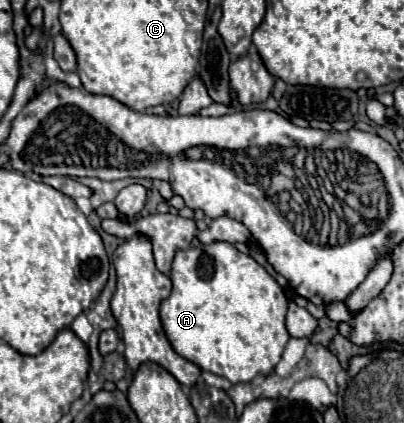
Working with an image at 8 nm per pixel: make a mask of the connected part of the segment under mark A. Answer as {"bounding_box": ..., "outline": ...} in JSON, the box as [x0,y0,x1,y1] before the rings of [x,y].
{"bounding_box":[159,243,289,383],"outline":[[[209,243],[185,249],[173,259],[171,281],[171,295],[163,299],[159,313],[165,335],[181,357],[189,359],[203,371],[229,379],[231,383],[249,383],[257,375],[269,375],[275,371],[289,341],[285,329],[287,297],[279,283],[253,257],[237,251],[231,243]]]}

